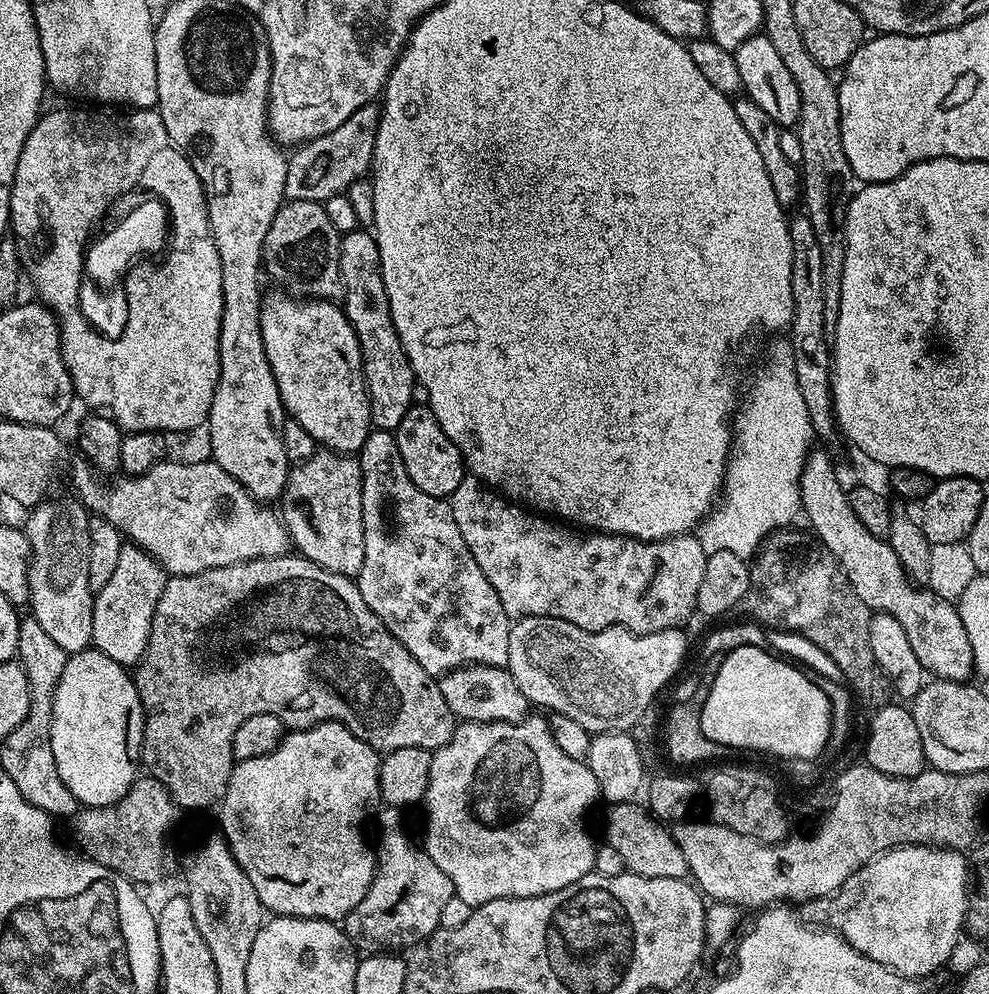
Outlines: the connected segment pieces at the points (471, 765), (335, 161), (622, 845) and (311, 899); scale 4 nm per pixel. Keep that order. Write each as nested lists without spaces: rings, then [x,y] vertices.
[[[529,714],[516,724],[510,722],[467,722],[457,723],[450,742],[432,752],[430,762],[430,782],[426,786],[426,794],[422,801],[424,816],[428,821],[424,824],[424,840],[422,847],[430,858],[434,858],[434,866],[450,878],[454,895],[462,898],[462,902],[473,906],[479,906],[486,902],[494,902],[498,898],[530,898],[550,894],[554,890],[562,890],[578,878],[588,875],[594,866],[594,854],[596,853],[597,841],[592,841],[592,832],[588,829],[588,811],[595,806],[600,796],[600,787],[590,774],[587,763],[574,758],[566,758],[562,754],[561,747],[554,740],[554,734],[550,734],[550,726],[543,715]]]
[[[375,103],[362,106],[330,134],[306,141],[288,156],[286,170],[285,201],[319,200],[321,202],[347,193],[348,187],[356,180],[367,177],[372,163],[376,131],[380,121],[380,108]]]
[[[639,803],[608,804],[608,813],[604,816],[603,839],[618,855],[622,857],[625,869],[646,878],[678,878],[685,879],[689,875],[686,854],[678,846],[671,831],[661,821],[657,820],[651,812]]]
[[[328,720],[325,724],[315,724],[312,728],[292,730],[285,735],[270,754],[262,754],[262,758],[246,758],[233,763],[230,782],[226,786],[226,794],[220,799],[218,811],[220,811],[219,831],[228,843],[228,848],[234,854],[234,858],[248,878],[250,886],[258,894],[262,906],[269,912],[278,916],[301,916],[311,920],[343,921],[344,917],[366,898],[366,890],[370,890],[370,882],[376,873],[376,853],[364,841],[360,833],[360,823],[368,816],[372,807],[375,809],[381,803],[380,798],[380,761],[381,753],[374,751],[369,744],[362,742],[347,728],[338,722]]]

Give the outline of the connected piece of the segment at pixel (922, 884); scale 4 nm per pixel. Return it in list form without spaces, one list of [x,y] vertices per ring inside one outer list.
[[[906,844],[902,848],[891,848],[889,852],[881,852],[870,862],[866,862],[855,872],[846,878],[846,882],[838,891],[830,896],[816,898],[807,905],[807,919],[812,922],[819,922],[827,926],[833,932],[839,932],[854,950],[866,954],[866,958],[874,958],[874,962],[882,962],[882,966],[893,968],[900,976],[910,976],[913,978],[925,978],[931,972],[936,972],[952,956],[952,951],[956,948],[956,943],[960,940],[960,928],[966,924],[966,909],[968,907],[968,893],[970,891],[970,864],[963,851],[954,848],[933,848],[927,844]]]

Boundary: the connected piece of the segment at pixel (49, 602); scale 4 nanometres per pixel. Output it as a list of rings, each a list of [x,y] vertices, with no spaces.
[[[71,498],[72,500],[51,500],[45,499],[43,502],[36,505],[27,513],[28,521],[22,524],[22,531],[28,536],[28,541],[32,547],[32,559],[28,570],[28,594],[30,597],[31,615],[42,626],[42,630],[46,630],[46,634],[50,634],[50,638],[54,638],[54,642],[58,642],[58,646],[62,646],[62,650],[69,654],[73,652],[83,652],[85,648],[89,647],[92,642],[92,631],[94,630],[94,622],[92,621],[92,602],[94,593],[92,587],[88,584],[90,582],[90,534],[88,533],[88,522],[90,513],[79,499]]]

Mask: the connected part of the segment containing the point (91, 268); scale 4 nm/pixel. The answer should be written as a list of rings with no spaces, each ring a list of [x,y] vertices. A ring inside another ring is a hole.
[[[152,202],[149,208],[132,208],[105,236],[97,235],[89,243],[84,258],[86,280],[94,287],[80,298],[80,312],[86,322],[108,340],[118,340],[128,321],[128,295],[124,292],[124,277],[134,262],[148,258],[151,252],[165,251],[170,240],[170,217],[160,202]]]

